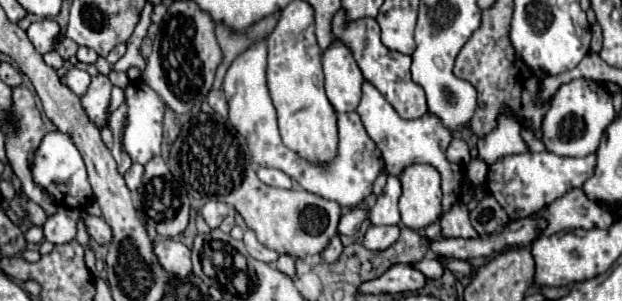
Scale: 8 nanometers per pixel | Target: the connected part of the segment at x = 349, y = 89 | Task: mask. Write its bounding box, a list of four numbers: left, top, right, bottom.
[322,41,364,113]

